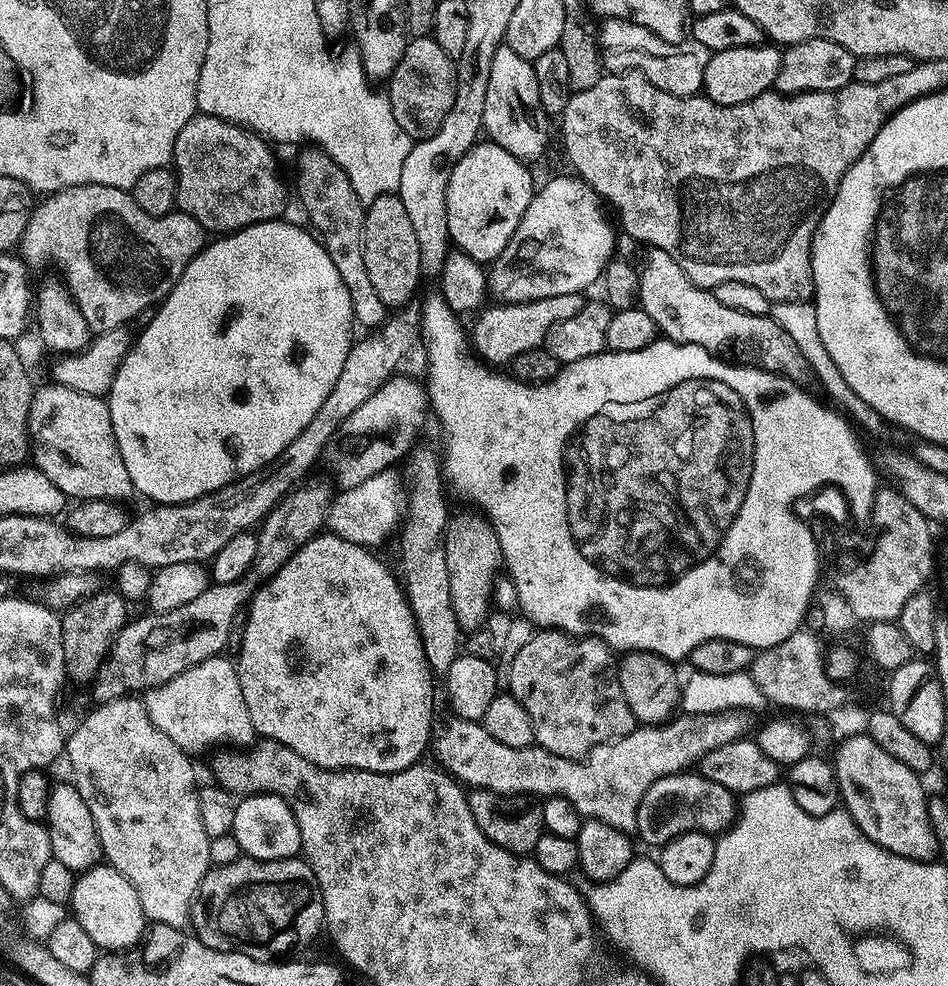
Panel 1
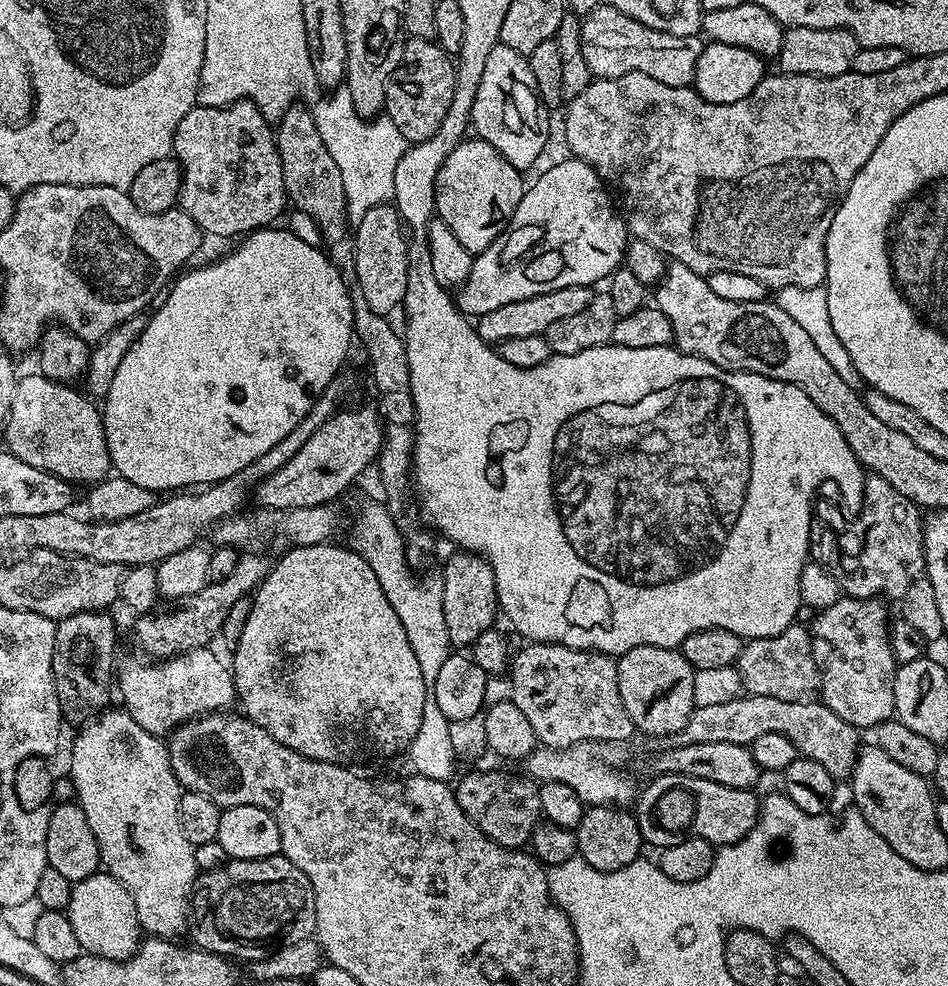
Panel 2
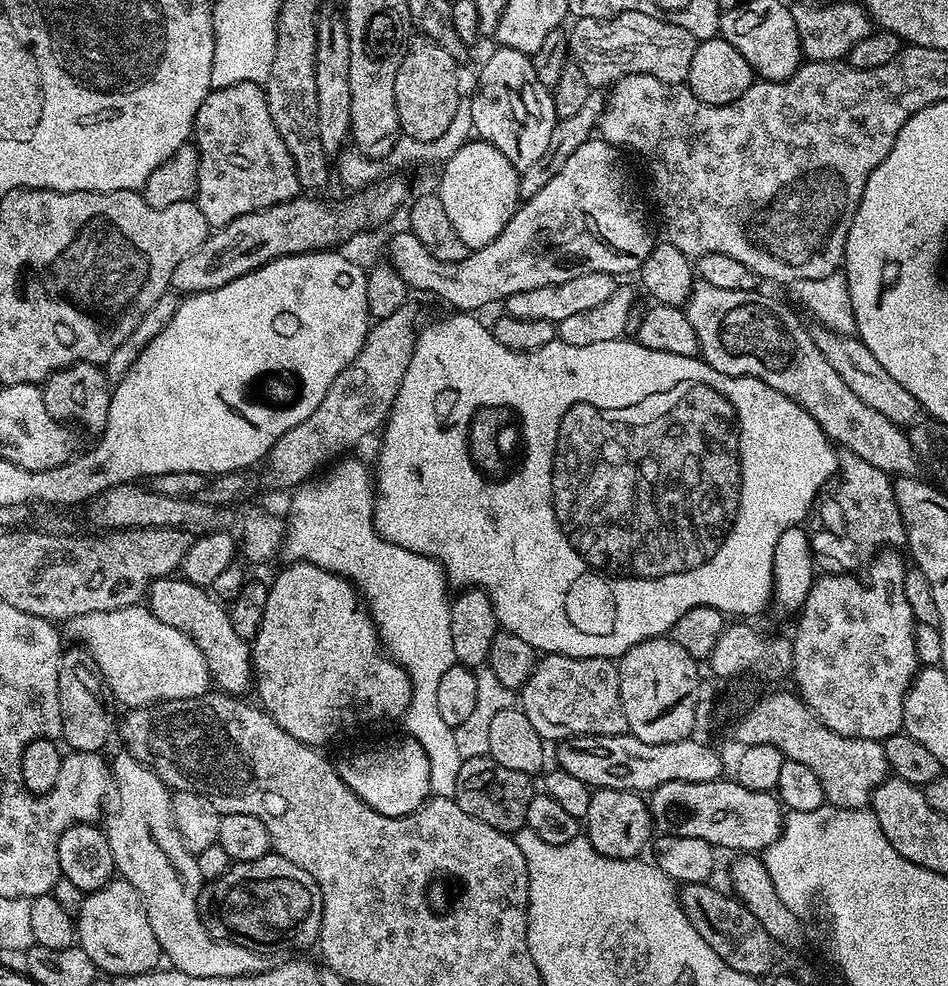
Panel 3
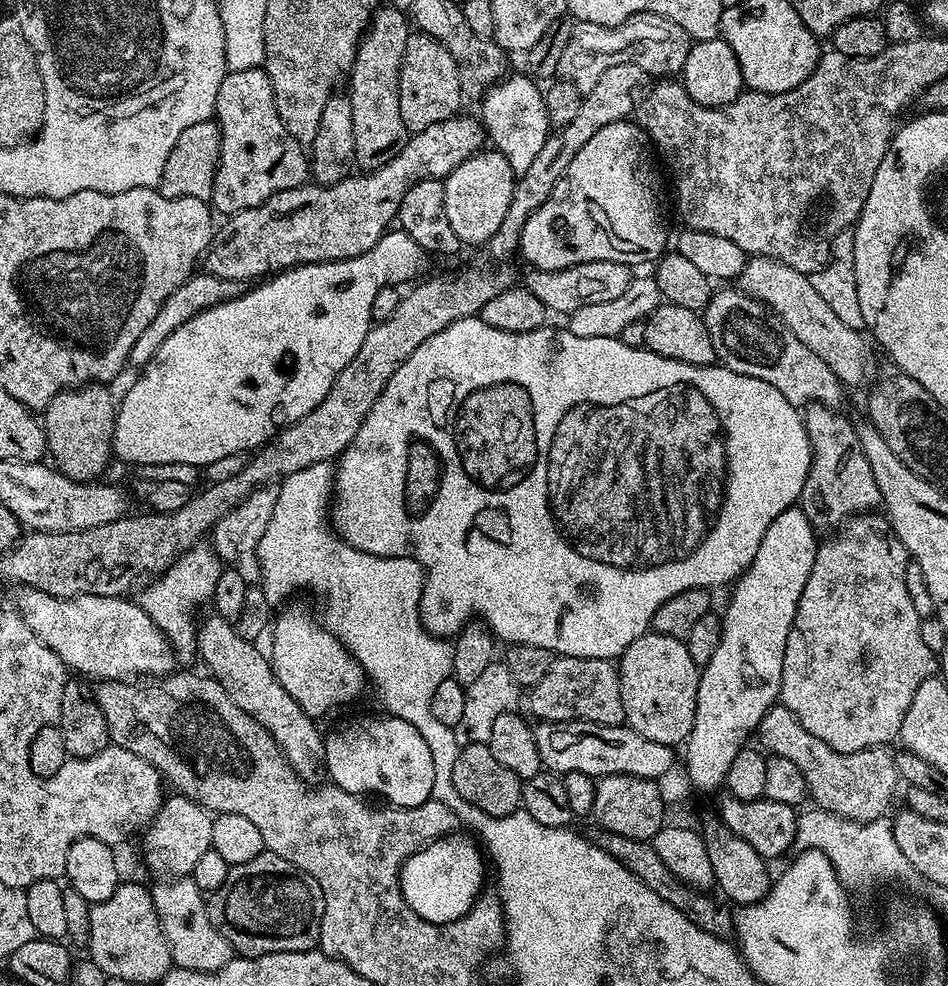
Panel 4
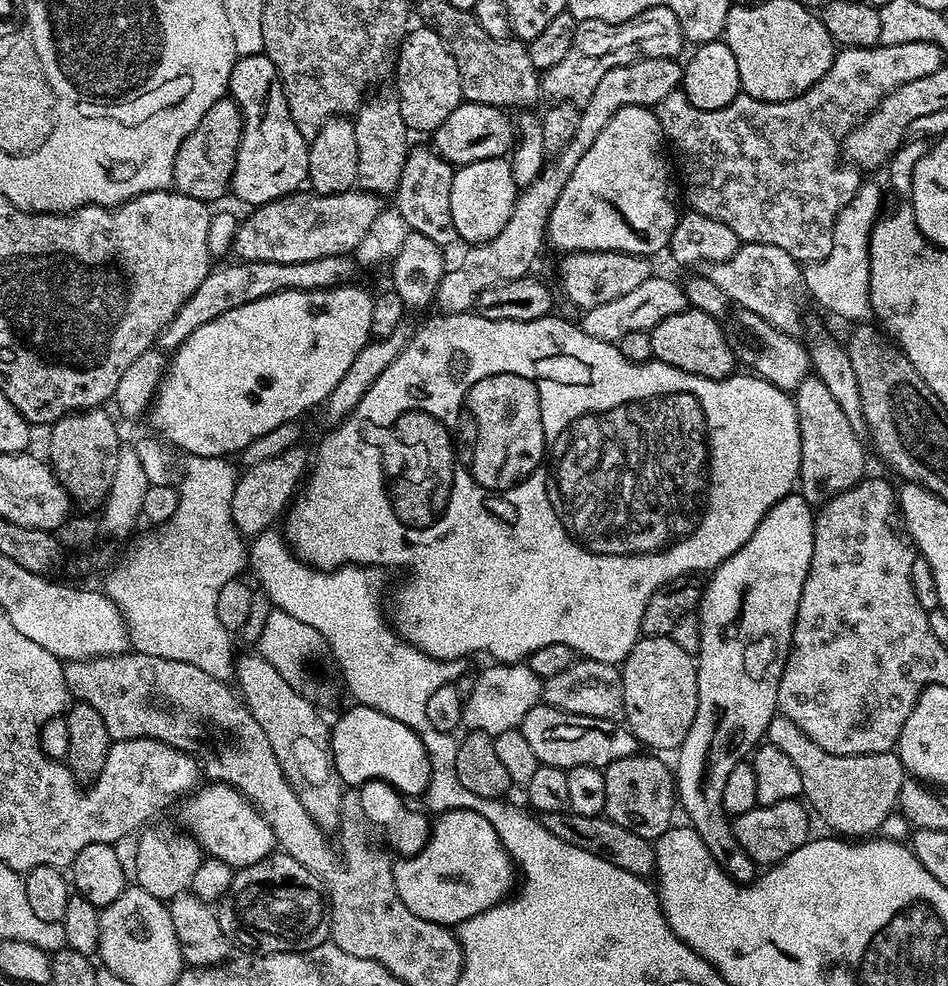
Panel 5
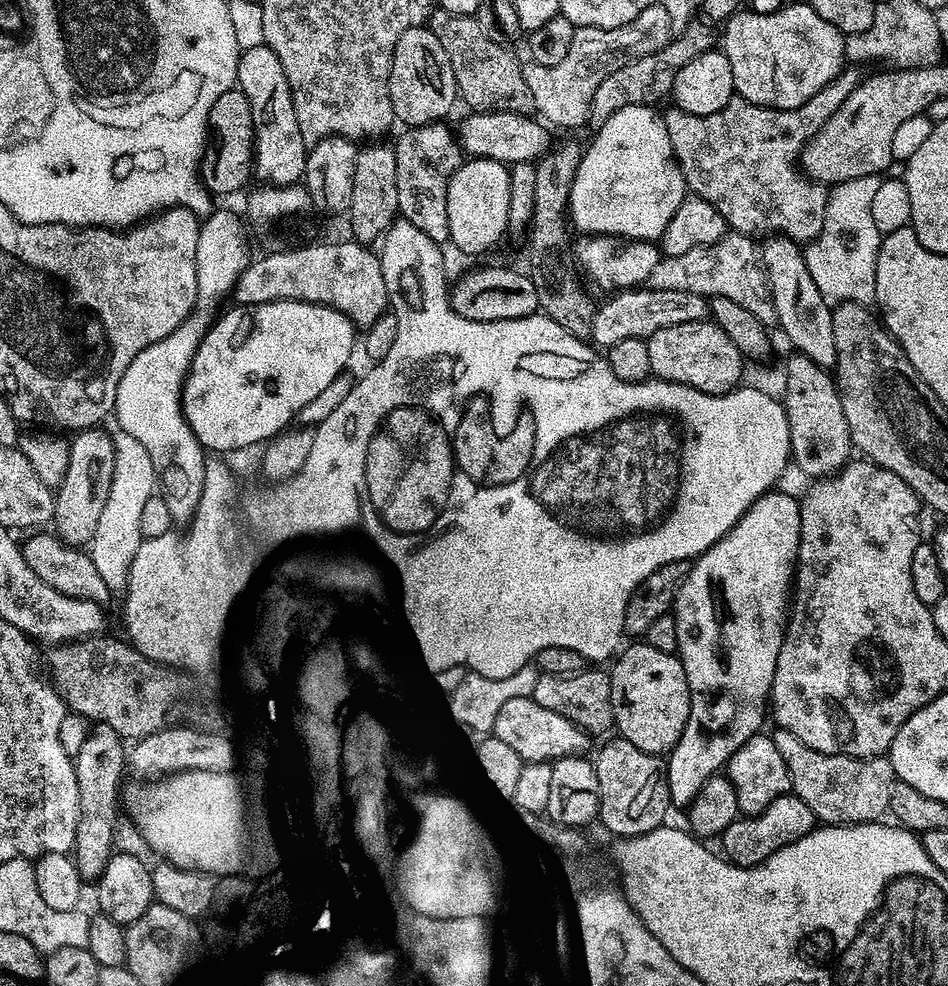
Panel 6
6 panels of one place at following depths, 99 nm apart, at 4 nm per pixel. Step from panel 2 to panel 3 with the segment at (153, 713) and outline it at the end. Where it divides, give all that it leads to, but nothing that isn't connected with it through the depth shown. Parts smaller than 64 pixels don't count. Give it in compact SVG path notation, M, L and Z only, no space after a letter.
M144 606L76 616L67 621L66 636L87 648L113 697L128 708L194 698L209 691L212 684L202 650L182 630L166 626Z

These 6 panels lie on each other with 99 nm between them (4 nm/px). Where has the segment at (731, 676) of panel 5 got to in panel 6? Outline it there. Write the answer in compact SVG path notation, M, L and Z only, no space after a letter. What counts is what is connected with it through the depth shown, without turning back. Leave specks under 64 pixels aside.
M773 490L765 494L762 498L758 498L754 501L754 503L750 506L750 510L746 510L746 514L742 514L742 518L733 526L731 530L724 535L720 541L714 546L710 546L710 550L706 550L701 554L701 556L696 557L694 563L689 567L688 577L684 579L683 584L680 586L679 592L676 593L676 602L674 605L674 615L676 617L676 625L679 631L680 644L678 647L678 655L681 660L684 661L684 669L686 670L686 674L688 675L688 684L692 688L692 717L688 719L688 725L686 726L686 730L682 734L682 738L678 743L676 743L676 747L672 749L670 755L667 757L666 763L668 766L668 785L672 790L672 799L673 801L680 802L680 800L685 800L685 802L691 802L696 799L697 796L700 795L701 792L704 791L704 787L707 786L708 780L711 779L712 776L717 775L727 765L728 760L740 747L742 747L746 742L750 742L753 736L757 735L761 731L760 728L764 724L764 716L766 720L766 713L770 708L770 697L772 694L772 683L774 682L774 670L778 666L778 654L782 650L782 642L784 641L784 630L788 623L788 618L790 615L790 597L794 592L794 577L796 575L796 555L800 552L800 500L797 497L792 497L788 492L780 492L781 490Z

